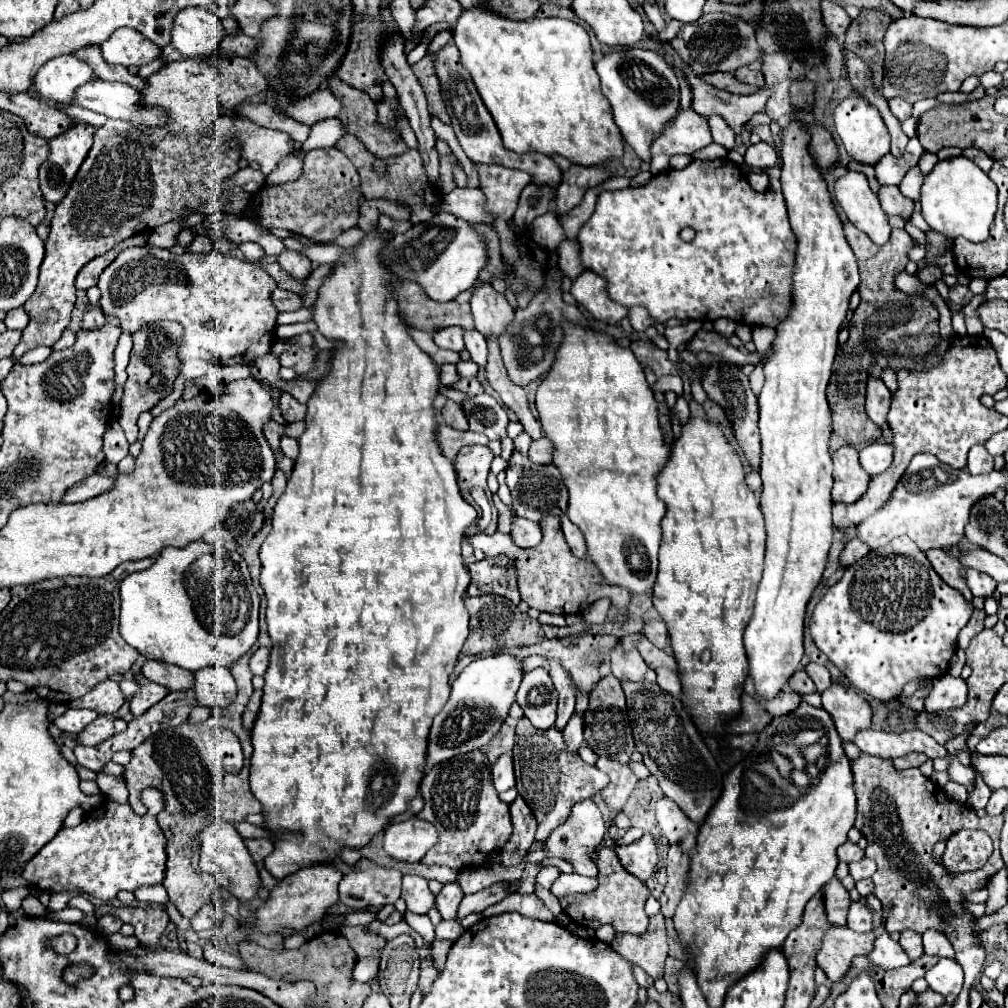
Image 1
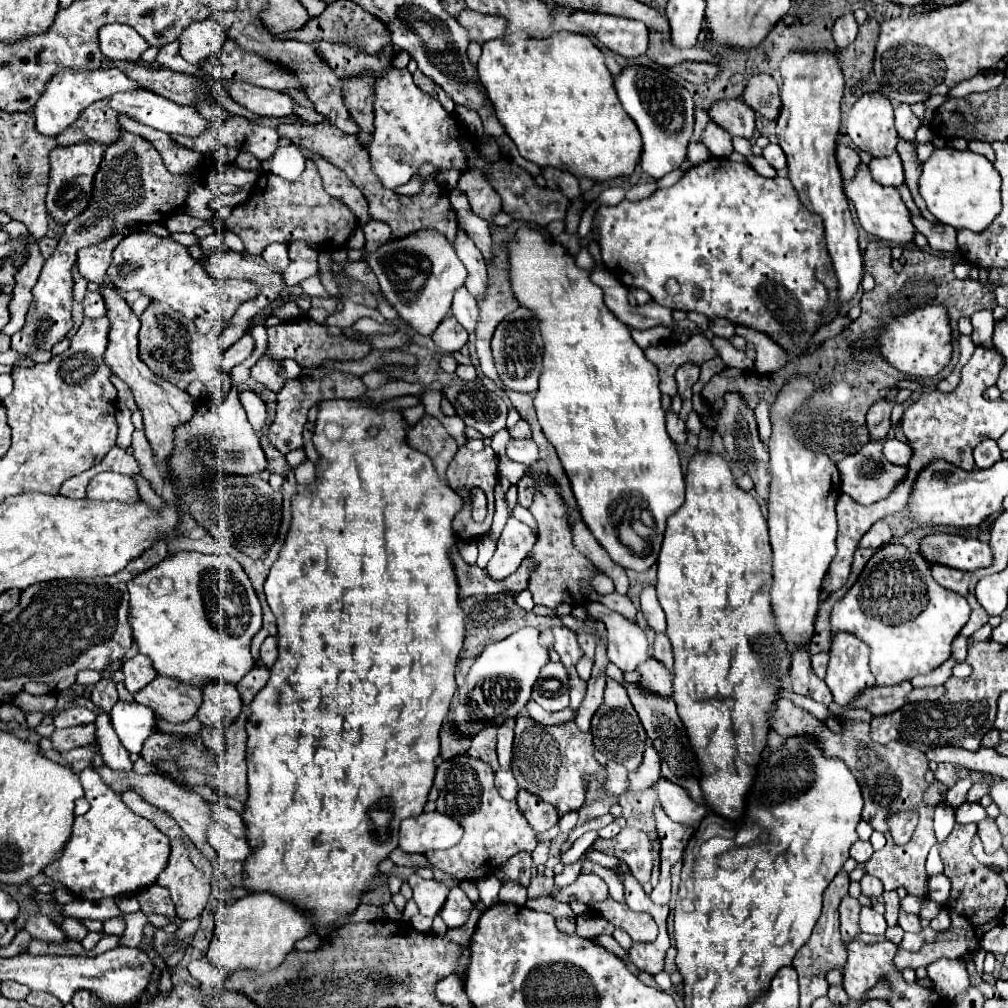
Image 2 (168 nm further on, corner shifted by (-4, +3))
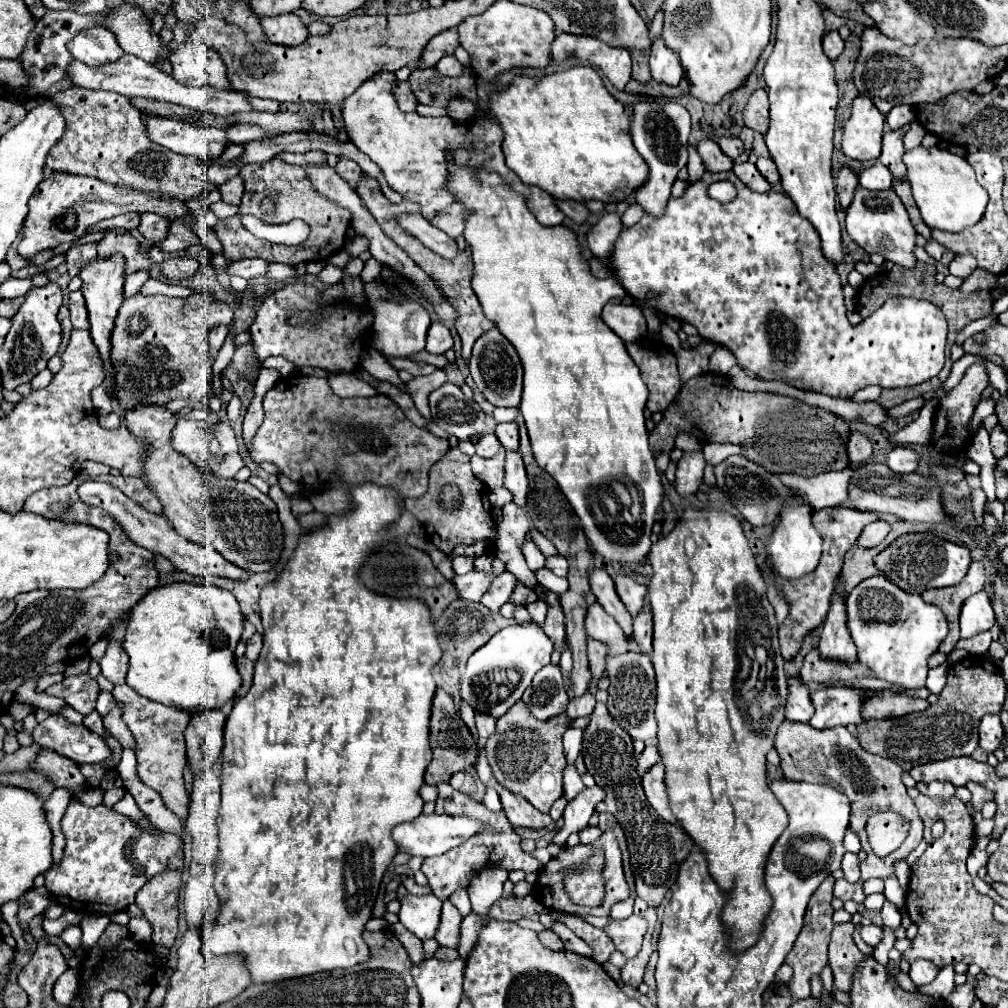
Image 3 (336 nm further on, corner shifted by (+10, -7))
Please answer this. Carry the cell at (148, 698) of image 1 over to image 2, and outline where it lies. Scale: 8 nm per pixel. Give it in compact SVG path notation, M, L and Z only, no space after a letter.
M136 655L132 659L126 659L122 665L122 671L126 675L124 685L132 695L138 693L138 689L148 685L150 681L154 681L154 677L156 677L156 673L150 665L150 659L146 655Z

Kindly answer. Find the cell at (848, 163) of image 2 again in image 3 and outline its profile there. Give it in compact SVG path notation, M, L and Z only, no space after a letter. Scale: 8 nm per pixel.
M842 167L838 173L836 173L836 193L838 193L838 201L842 205L842 209L848 209L848 205L852 203L852 195L858 187L858 175L848 169L848 167Z

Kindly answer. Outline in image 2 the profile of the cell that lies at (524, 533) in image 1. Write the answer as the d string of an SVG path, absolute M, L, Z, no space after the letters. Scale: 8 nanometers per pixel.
M510 517L502 531L502 537L498 539L496 553L486 567L488 575L494 579L504 579L512 575L520 567L522 559L530 553L534 543L536 533L526 523Z

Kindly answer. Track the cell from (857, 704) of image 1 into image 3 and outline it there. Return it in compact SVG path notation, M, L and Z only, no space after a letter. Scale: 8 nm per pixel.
M838 575L834 595L830 597L830 611L824 619L818 649L826 659L856 661L856 645L852 643L846 625L846 595L844 595L842 575Z

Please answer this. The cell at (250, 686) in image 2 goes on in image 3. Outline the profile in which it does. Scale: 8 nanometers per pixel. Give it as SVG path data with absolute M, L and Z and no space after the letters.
M238 657L238 673L242 675L242 687L238 691L238 697L244 697L252 685L252 673L254 673L254 663L246 657Z

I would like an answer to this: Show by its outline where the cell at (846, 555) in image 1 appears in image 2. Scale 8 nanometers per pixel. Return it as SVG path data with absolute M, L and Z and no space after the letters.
M878 521L862 539L860 539L860 547L862 549L878 549L884 543L888 543L892 539L892 531L884 521Z

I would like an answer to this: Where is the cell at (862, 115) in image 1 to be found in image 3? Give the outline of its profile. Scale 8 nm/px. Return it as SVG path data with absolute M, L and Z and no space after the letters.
M858 95L852 103L852 115L844 125L842 151L856 161L878 159L882 147L882 125L884 115L868 97Z

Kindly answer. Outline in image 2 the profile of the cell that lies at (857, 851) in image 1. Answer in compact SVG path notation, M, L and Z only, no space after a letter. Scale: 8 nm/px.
M856 841L850 847L850 857L856 859L858 863L866 863L872 857L872 853L874 853L874 849L872 849L870 841Z

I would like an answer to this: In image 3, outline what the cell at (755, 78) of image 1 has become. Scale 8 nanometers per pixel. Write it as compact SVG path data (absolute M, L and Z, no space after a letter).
M756 89L744 109L744 125L758 133L766 133L768 121L768 95L764 89Z

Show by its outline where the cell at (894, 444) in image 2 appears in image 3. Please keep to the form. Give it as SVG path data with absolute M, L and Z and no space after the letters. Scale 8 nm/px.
M896 447L888 453L886 465L894 471L894 473L912 473L918 469L920 463L920 453L912 447Z

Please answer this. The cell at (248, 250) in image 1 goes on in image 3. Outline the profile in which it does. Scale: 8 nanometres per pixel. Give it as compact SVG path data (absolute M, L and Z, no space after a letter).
M242 259L240 263L228 263L226 267L226 273L228 275L238 275L238 277L244 277L244 279L252 279L260 273L266 273L268 269L268 263L262 261L262 259Z

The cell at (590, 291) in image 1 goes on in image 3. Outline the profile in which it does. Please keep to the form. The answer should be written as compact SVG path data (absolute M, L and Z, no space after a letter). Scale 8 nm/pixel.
M608 303L602 311L604 323L622 339L622 341L636 341L648 333L646 319L642 309L636 305L612 305Z

